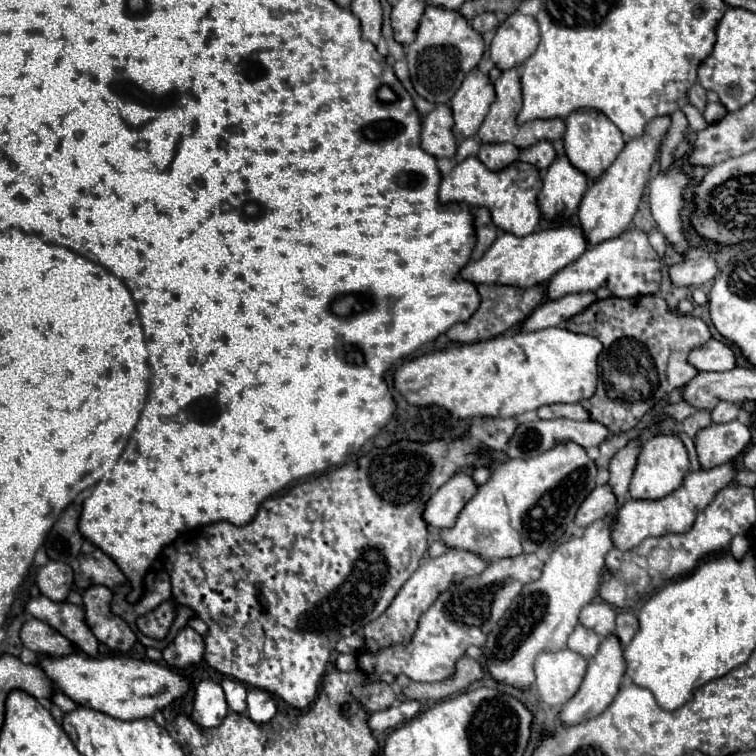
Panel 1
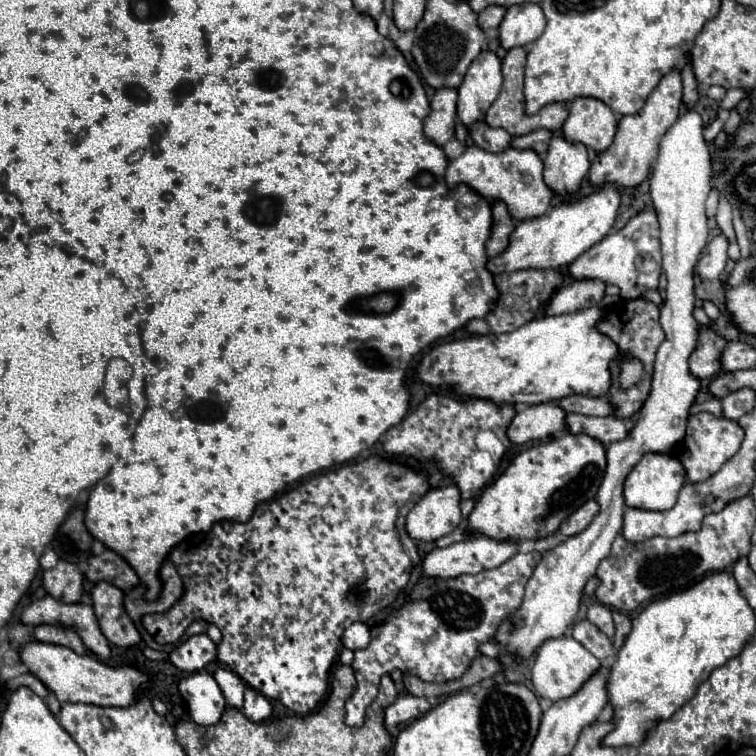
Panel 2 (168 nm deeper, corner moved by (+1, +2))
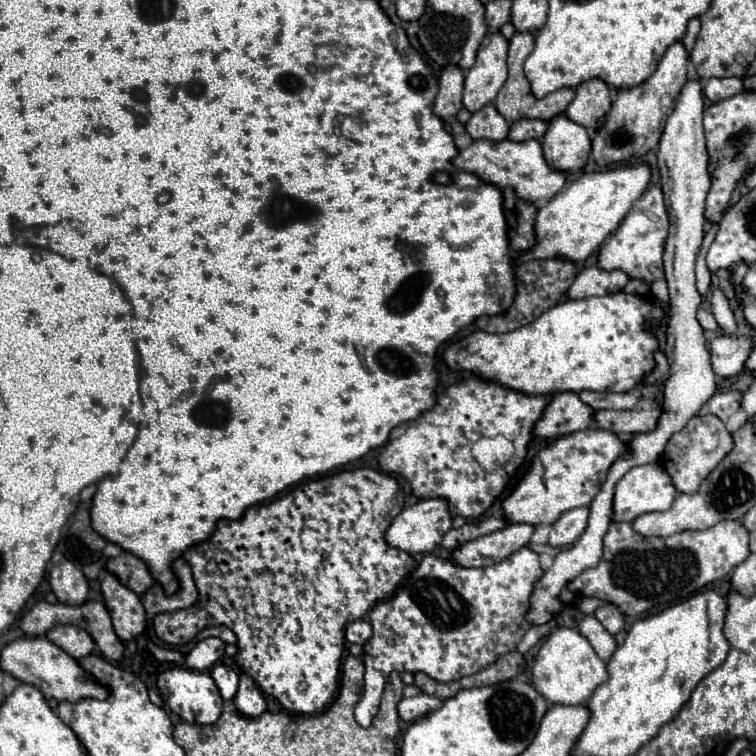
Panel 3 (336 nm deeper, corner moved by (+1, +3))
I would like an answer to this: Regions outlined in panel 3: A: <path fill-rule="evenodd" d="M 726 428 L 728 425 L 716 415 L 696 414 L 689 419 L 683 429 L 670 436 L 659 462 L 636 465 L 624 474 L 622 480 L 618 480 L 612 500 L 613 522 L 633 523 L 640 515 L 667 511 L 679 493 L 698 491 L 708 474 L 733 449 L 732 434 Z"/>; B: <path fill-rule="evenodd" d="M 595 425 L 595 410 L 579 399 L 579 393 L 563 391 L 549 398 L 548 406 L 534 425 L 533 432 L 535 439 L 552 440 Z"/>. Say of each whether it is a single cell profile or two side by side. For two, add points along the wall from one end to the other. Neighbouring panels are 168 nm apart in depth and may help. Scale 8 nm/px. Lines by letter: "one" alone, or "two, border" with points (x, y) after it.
A: two, border (659, 462), (671, 483), (679, 492)
B: one

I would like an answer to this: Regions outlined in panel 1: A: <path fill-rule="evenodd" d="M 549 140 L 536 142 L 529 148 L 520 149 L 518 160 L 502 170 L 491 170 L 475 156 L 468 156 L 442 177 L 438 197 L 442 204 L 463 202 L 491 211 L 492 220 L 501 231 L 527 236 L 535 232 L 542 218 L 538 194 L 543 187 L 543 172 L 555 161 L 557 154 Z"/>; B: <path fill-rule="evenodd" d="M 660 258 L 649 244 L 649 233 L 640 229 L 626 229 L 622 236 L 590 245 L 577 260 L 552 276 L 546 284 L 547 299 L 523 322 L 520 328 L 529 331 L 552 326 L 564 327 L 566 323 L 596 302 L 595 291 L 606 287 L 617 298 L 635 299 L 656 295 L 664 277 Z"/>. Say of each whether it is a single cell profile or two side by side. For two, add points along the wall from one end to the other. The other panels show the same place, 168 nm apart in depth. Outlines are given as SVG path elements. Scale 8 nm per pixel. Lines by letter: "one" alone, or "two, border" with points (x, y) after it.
A: two, border (518, 160), (532, 163), (542, 172)
B: two, border (594, 291), (567, 293), (557, 299), (547, 298)

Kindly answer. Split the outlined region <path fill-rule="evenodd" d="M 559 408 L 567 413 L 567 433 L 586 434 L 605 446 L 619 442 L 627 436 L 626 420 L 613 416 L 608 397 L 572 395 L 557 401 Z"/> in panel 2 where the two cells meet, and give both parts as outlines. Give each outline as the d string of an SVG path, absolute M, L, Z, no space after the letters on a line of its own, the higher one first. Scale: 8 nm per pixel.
M572 395L561 398L561 400L557 401L557 405L566 413L593 417L613 415L613 408L610 405L608 397Z
M567 413L565 423L567 433L586 434L605 446L623 440L628 431L628 426L624 428L624 424L627 424L626 420L615 418L613 415L593 417Z

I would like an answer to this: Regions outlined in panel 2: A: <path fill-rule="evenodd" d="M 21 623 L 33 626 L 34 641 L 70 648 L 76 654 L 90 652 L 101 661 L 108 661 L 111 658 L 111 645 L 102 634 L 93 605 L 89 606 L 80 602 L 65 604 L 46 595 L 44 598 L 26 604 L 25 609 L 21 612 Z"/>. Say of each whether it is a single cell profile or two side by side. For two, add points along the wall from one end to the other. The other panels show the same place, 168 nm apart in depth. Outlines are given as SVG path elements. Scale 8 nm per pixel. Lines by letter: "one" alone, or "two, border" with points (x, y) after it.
A: two, border (33, 627), (39, 623), (70, 627), (88, 651)

